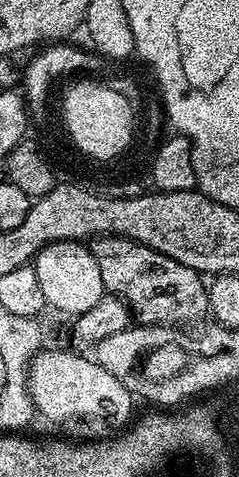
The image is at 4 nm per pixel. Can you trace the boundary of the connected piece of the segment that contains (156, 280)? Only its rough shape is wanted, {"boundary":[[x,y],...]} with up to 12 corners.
{"boundary":[[128,237],[90,245],[142,325],[209,316],[205,278]]}

